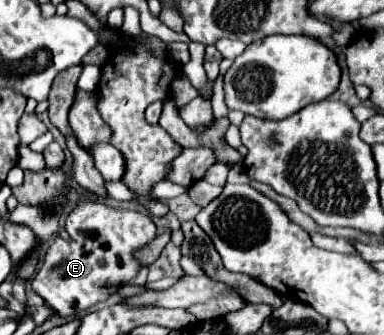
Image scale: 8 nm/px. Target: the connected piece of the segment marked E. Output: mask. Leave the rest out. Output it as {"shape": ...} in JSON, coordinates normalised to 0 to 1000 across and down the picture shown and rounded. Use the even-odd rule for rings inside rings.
{"shape":[[[234,591],[198,603],[167,681],[182,710],[151,704],[130,728],[94,824],[78,836],[83,866],[135,925],[146,925],[146,943],[161,949],[271,901],[307,872],[307,860],[344,836],[370,800],[370,782],[349,764],[349,752],[370,746],[406,710],[406,669],[385,639],[292,621]]]}

